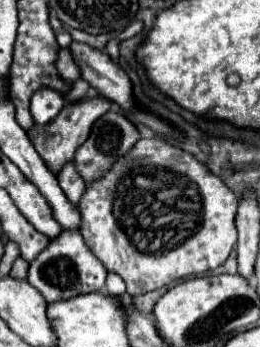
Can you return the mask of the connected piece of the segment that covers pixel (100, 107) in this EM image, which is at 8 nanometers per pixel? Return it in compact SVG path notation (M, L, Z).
M93 97L93 99L83 99L83 101L73 101L73 103L67 103L61 113L45 127L41 125L33 125L27 135L29 135L29 141L33 143L33 147L37 149L37 153L41 155L41 159L45 161L45 165L49 167L49 171L53 173L59 173L59 169L73 159L73 153L75 149L89 137L91 133L91 127L93 123L105 115L107 111L111 109L111 101L103 99L103 97Z

